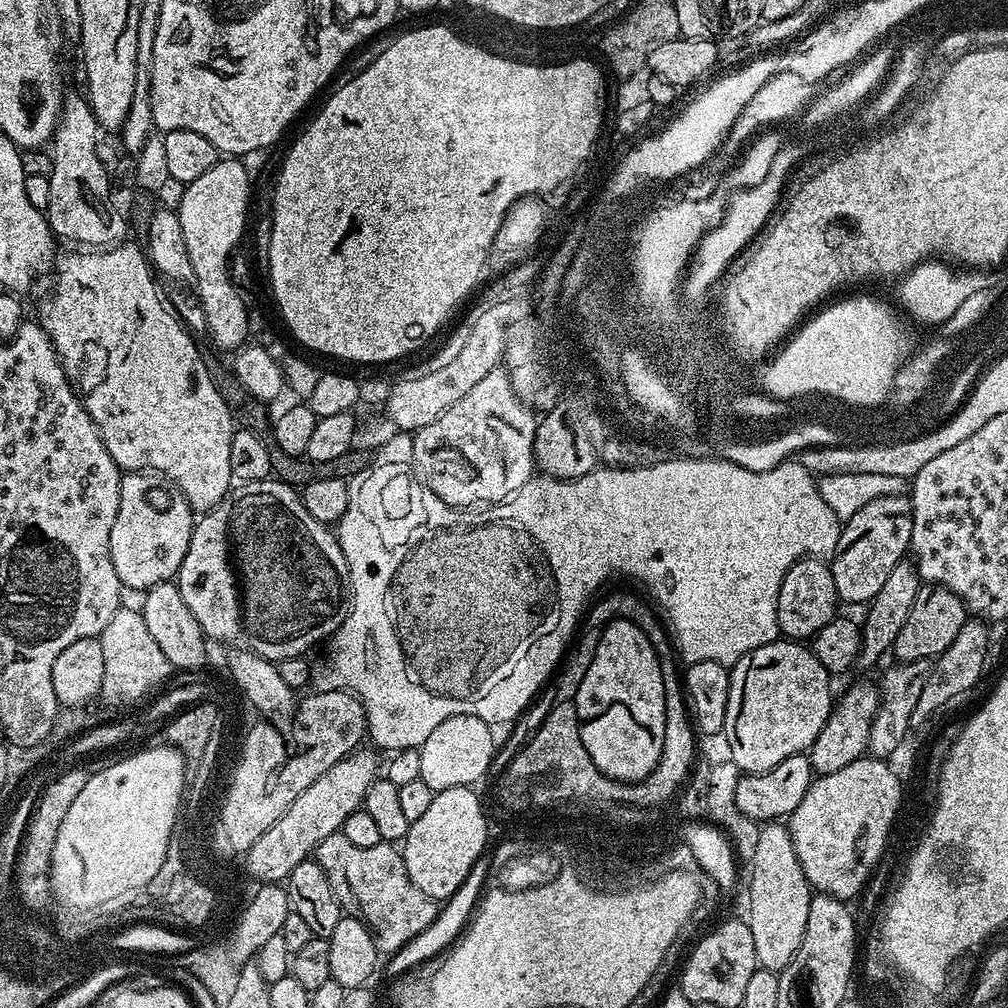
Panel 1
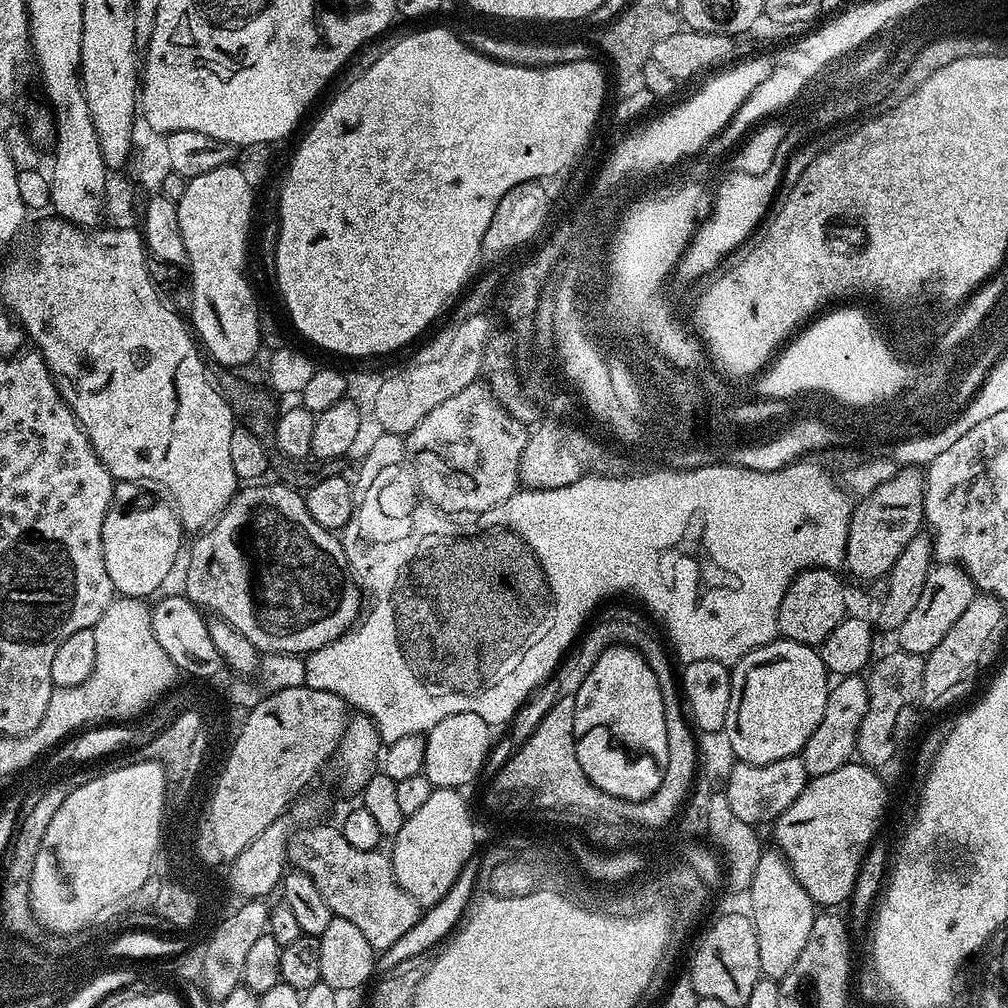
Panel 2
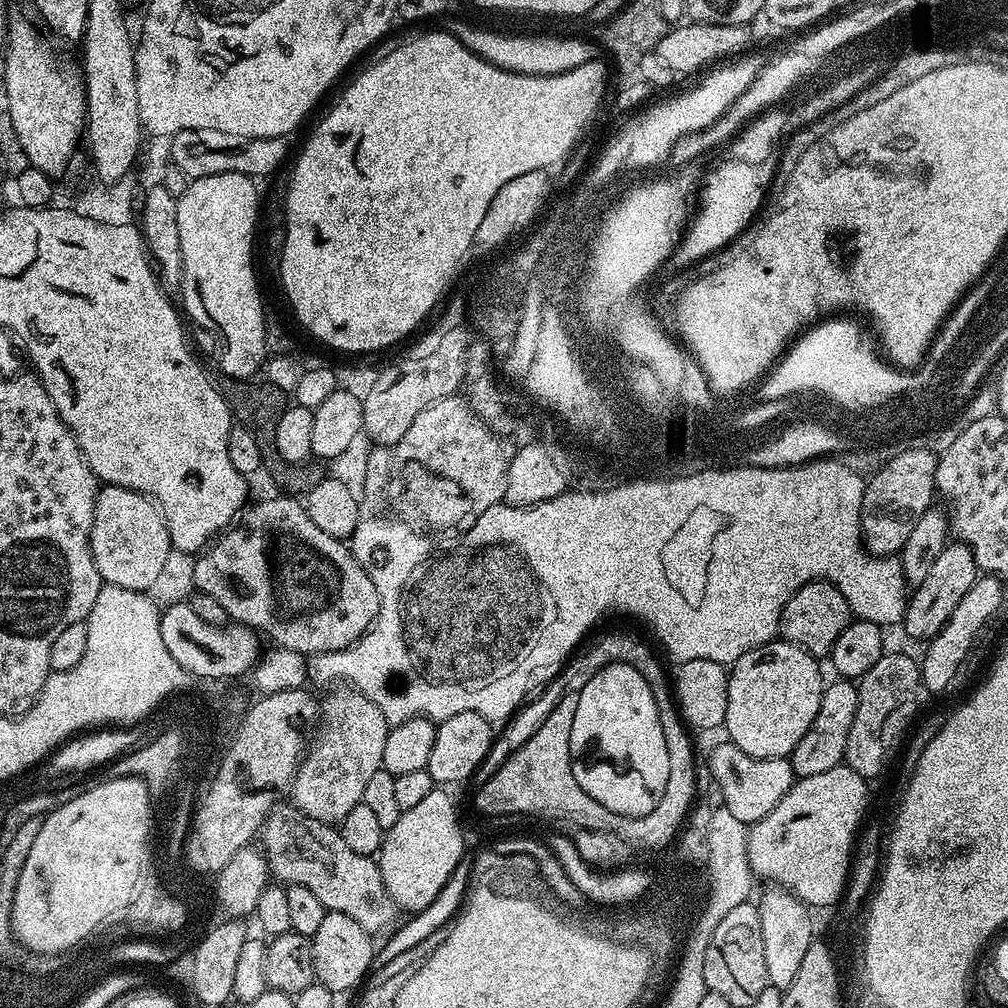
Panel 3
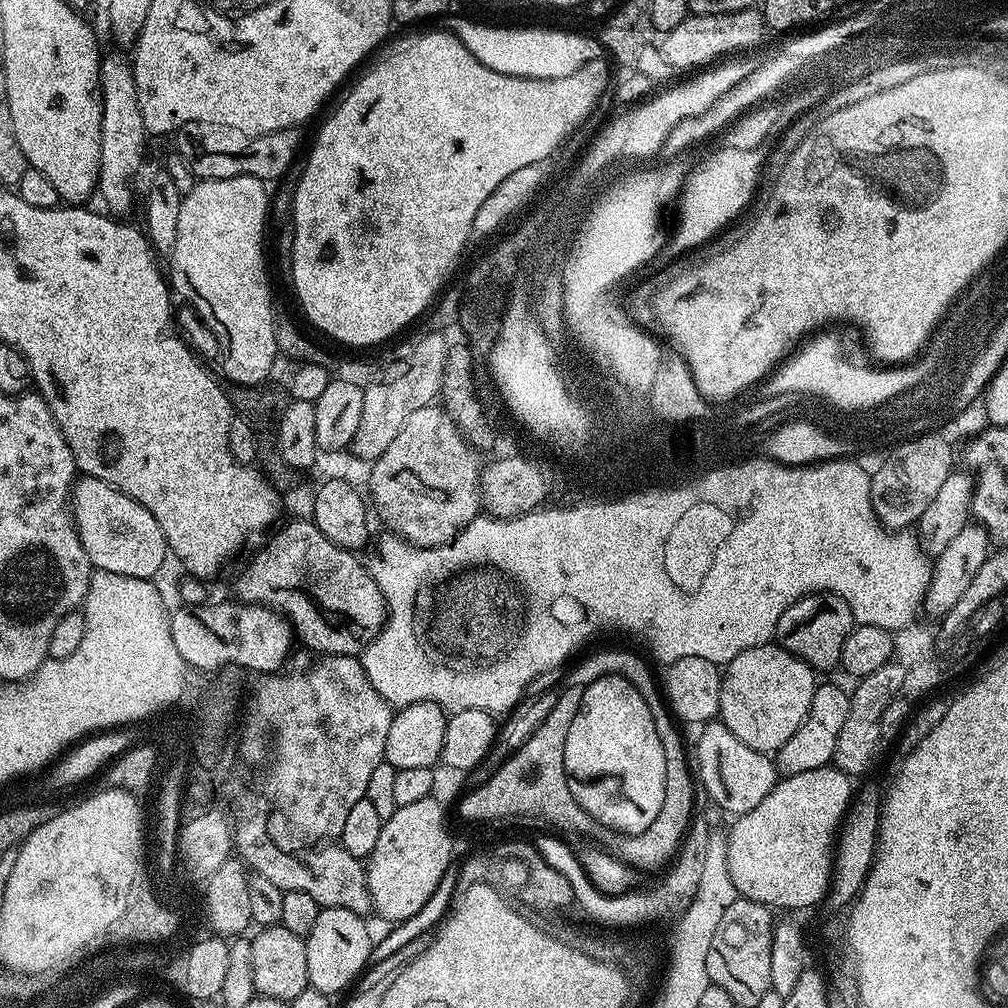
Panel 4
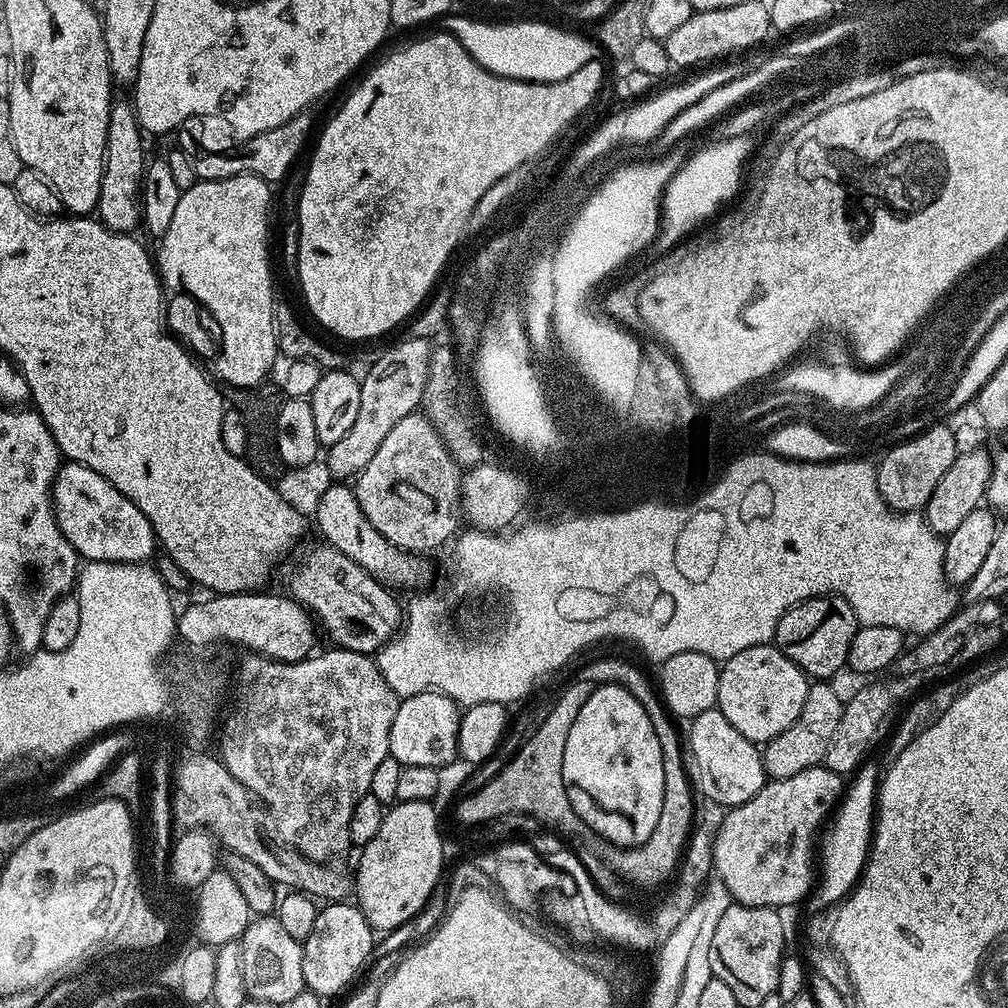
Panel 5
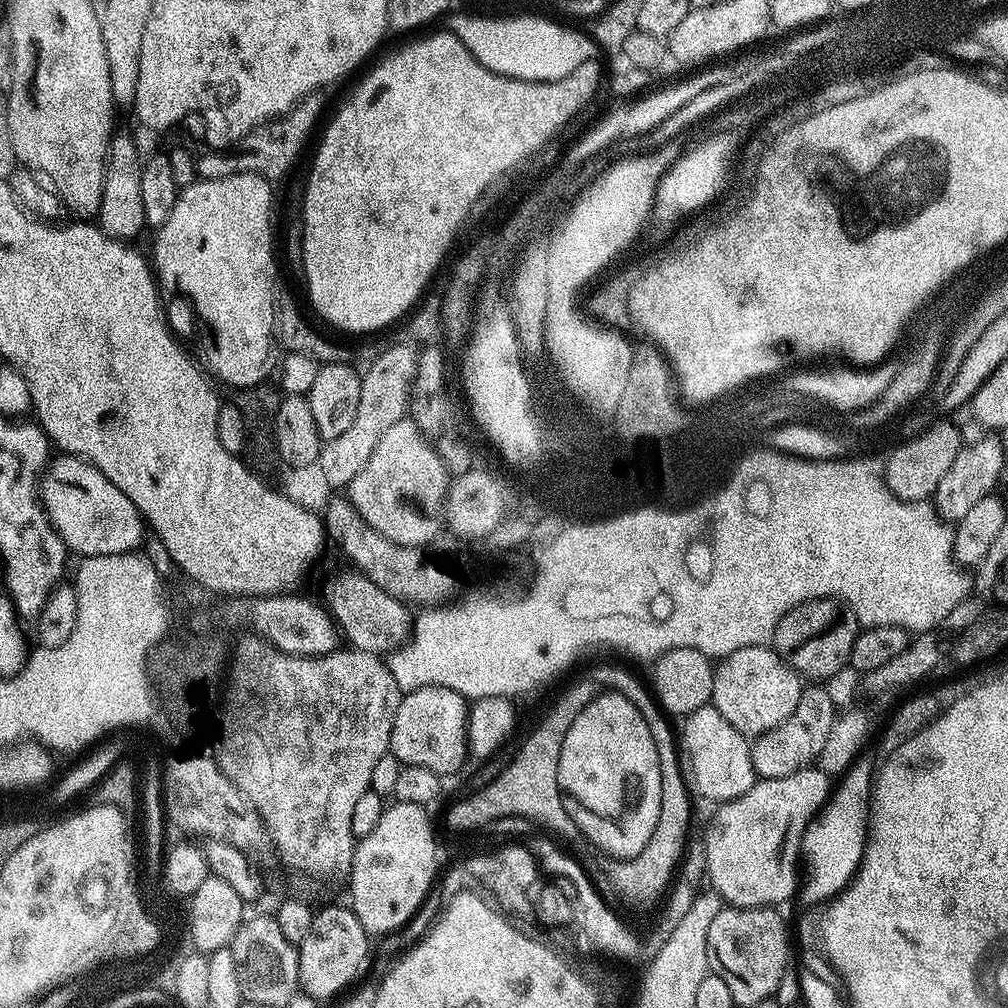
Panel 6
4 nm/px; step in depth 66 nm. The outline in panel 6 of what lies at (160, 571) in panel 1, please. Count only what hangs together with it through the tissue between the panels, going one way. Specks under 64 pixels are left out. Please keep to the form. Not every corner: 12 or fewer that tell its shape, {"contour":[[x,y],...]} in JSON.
{"contour":[[79,456],[49,459],[38,500],[81,557],[141,547],[140,511]]}

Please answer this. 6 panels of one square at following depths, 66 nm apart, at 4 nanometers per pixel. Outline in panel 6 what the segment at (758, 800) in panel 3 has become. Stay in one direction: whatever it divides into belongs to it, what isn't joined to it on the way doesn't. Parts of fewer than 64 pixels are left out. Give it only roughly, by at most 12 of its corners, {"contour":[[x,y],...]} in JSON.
{"contour":[[711,706],[683,724],[694,788],[715,802],[758,779],[749,737]]}

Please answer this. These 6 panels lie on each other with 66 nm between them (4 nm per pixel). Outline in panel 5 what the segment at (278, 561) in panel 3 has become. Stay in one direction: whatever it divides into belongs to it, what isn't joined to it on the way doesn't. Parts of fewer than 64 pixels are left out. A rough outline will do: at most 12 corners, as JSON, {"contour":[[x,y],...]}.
{"contour":[[320,542],[290,595],[335,647],[375,654],[402,604],[358,562]]}

